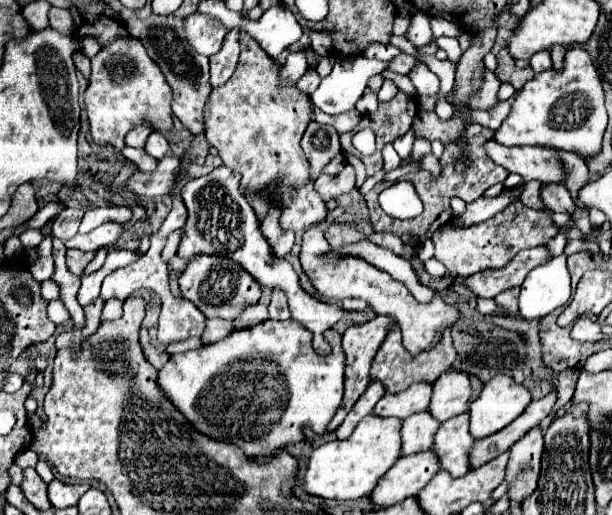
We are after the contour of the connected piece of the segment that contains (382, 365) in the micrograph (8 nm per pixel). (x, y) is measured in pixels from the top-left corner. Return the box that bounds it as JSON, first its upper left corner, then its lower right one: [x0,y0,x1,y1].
[371,324,457,393]

